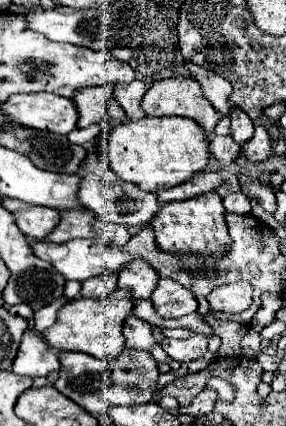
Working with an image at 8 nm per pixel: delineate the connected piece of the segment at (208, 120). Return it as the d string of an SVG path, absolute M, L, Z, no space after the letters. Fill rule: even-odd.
M194 78L158 80L142 98L146 116L186 116L198 122L206 136L214 134L218 112L204 98L200 84Z

